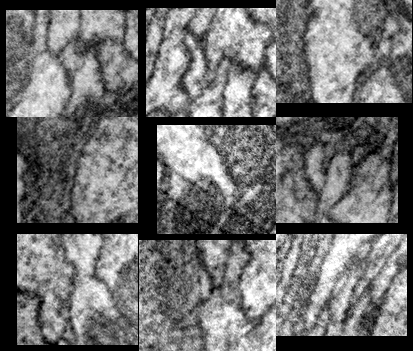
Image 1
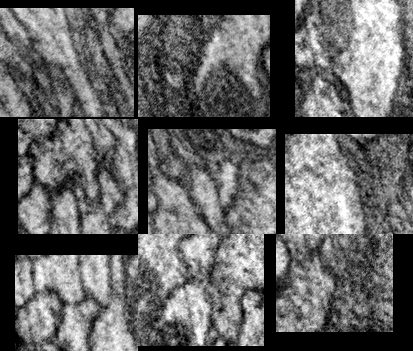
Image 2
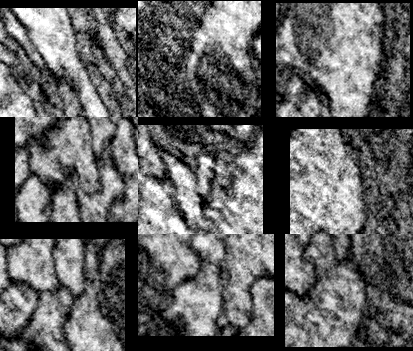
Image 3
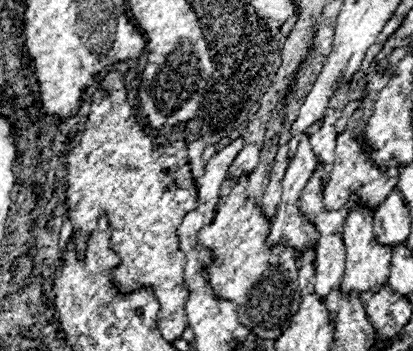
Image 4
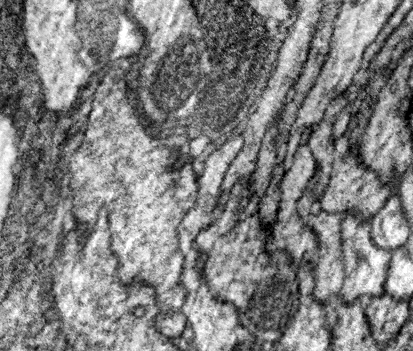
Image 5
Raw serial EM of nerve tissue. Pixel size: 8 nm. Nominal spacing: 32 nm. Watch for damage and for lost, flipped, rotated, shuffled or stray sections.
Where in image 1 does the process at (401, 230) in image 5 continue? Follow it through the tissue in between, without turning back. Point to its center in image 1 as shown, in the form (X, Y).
(269, 100)

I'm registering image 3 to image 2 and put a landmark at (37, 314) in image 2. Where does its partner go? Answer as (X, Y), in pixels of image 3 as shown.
(10, 298)

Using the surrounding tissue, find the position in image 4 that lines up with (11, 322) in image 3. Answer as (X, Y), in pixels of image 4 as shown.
(388, 318)

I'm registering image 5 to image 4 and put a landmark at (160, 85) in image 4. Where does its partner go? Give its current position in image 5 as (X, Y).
(160, 85)

